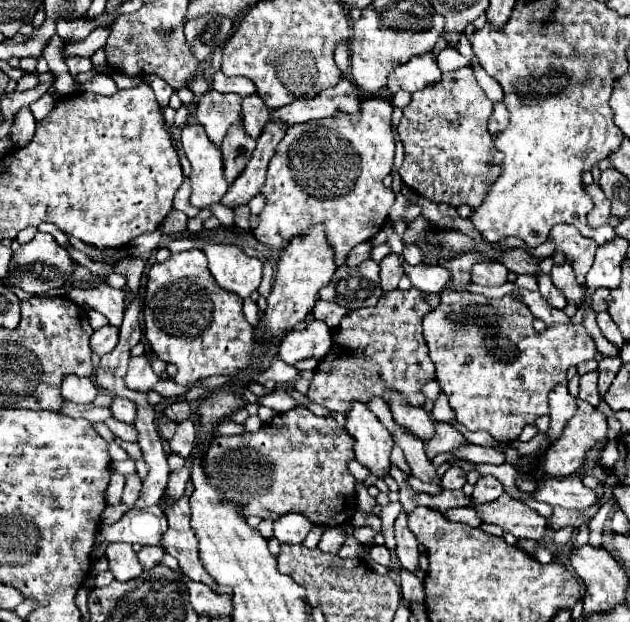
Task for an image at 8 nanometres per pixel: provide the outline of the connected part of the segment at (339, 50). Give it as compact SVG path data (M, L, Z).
M340 43L340 45L336 47L334 57L336 57L336 65L338 65L338 69L342 71L342 75L344 75L344 77L348 77L348 75L350 75L350 63L348 63L348 43Z

